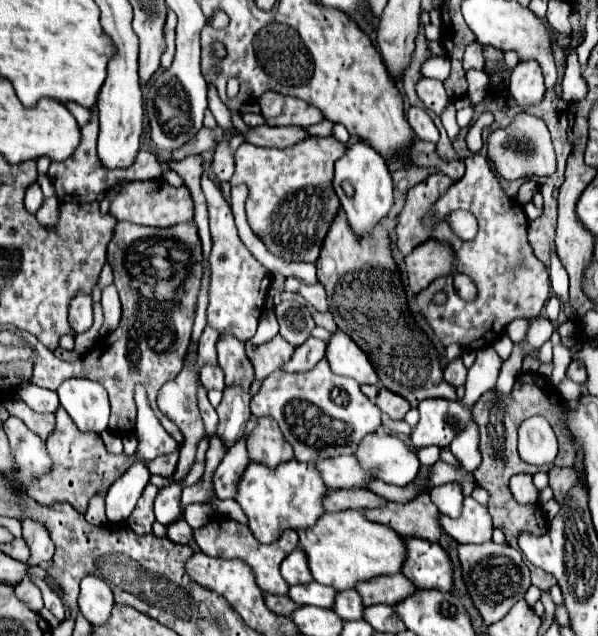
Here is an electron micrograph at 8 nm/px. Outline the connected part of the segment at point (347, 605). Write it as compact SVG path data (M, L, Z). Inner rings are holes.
M343 590L337 594L333 610L343 618L343 620L363 620L363 610L365 604L359 596L357 590Z

